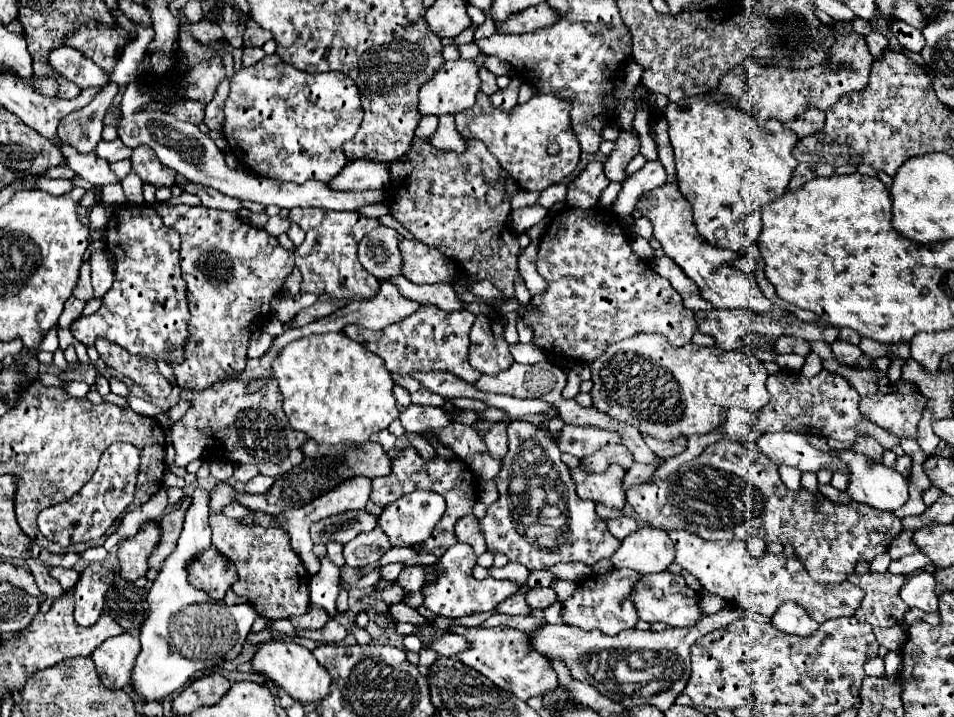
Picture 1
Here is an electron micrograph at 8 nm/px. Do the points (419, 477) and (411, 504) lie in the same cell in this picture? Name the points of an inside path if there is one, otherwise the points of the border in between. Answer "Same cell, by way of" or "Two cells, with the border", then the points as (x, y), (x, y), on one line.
Two cells, with the border (384, 508), (388, 506), (388, 503), (396, 502), (398, 499), (403, 498), (404, 495), (417, 490), (430, 490), (440, 494), (442, 497)

